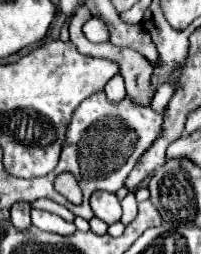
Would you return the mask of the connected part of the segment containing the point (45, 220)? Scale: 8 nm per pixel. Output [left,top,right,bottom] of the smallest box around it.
[31,210,75,234]

